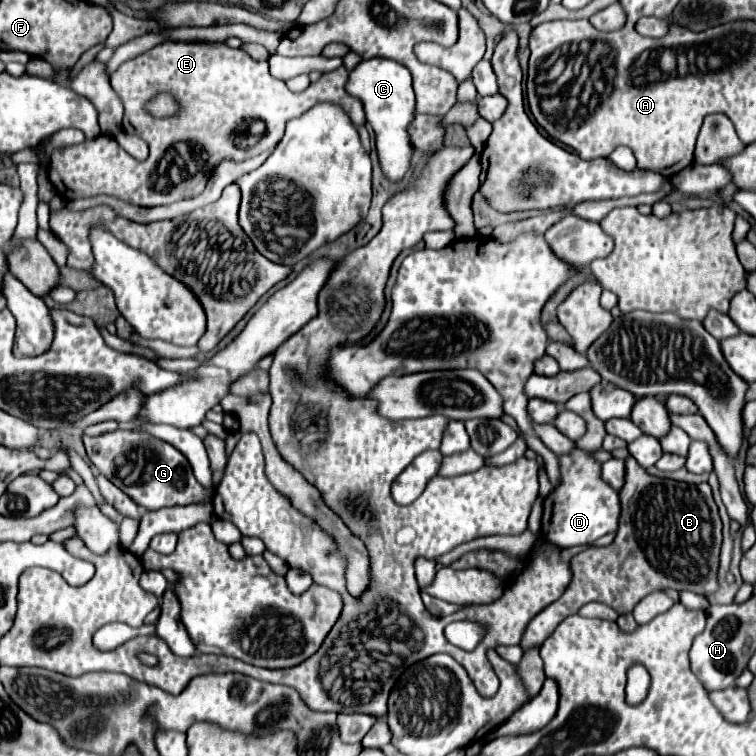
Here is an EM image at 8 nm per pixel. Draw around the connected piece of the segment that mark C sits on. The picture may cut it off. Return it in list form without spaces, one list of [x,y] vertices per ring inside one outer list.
[[[390,58],[362,60],[348,76],[348,94],[362,98],[366,120],[376,132],[376,148],[380,152],[380,166],[390,180],[400,180],[410,164],[412,144],[408,138],[408,122],[414,118],[414,90],[412,76],[406,66]]]

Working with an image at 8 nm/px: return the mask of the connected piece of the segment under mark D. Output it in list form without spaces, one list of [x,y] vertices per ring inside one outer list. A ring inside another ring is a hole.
[[[572,450],[572,454],[558,456],[560,466],[560,484],[544,498],[544,516],[542,516],[542,540],[556,548],[572,548],[580,544],[592,544],[606,532],[618,530],[620,516],[620,498],[600,478],[600,462],[588,458],[588,450]]]

